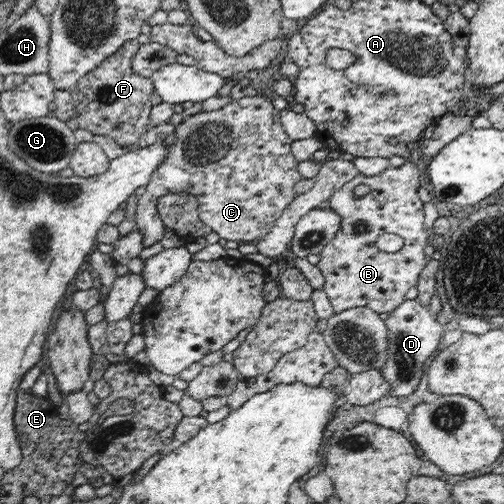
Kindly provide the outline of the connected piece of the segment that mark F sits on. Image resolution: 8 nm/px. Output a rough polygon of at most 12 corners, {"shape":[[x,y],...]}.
{"shape":[[127,40],[71,90],[79,128],[135,147],[153,80]]}

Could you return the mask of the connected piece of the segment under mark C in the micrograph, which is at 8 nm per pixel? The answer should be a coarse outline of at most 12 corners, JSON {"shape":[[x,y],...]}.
{"shape":[[261,94],[199,111],[137,200],[156,200],[184,188],[224,240],[253,243],[303,178]]}

